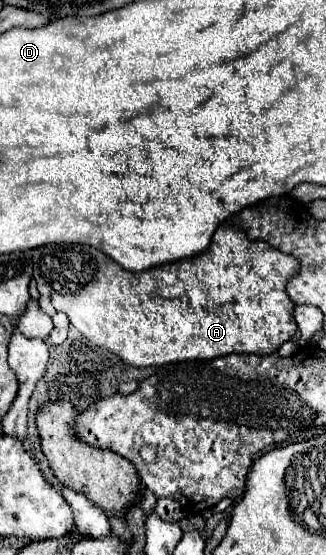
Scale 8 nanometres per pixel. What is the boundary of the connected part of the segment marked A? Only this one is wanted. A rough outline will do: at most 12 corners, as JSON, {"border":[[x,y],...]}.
{"border":[[221,225],[141,273],[89,245],[33,279],[131,367],[271,355],[299,261]]}

